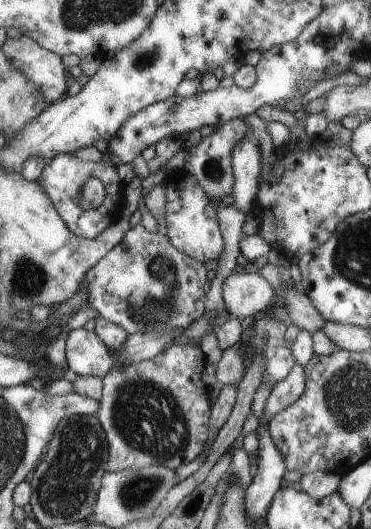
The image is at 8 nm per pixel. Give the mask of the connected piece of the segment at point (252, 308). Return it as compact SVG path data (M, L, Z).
M254 269L226 277L221 285L225 310L230 317L249 321L256 312L270 308L273 291Z

